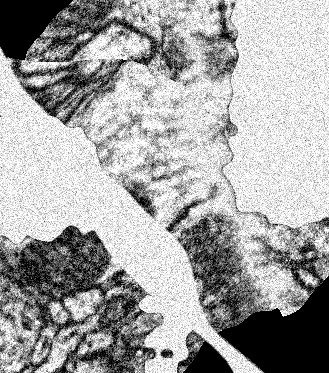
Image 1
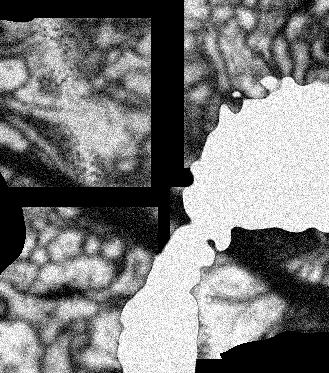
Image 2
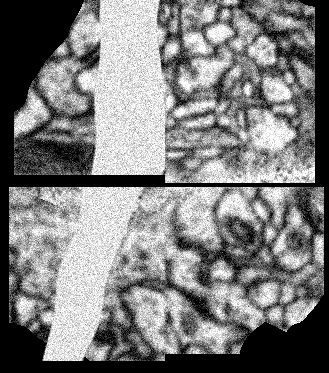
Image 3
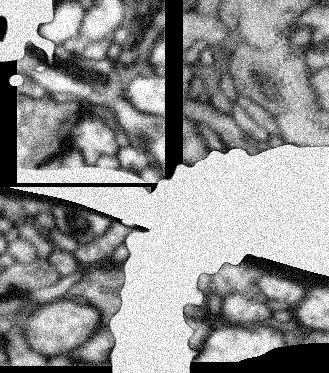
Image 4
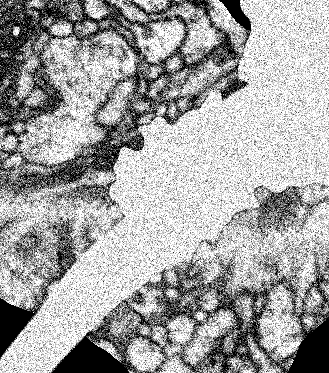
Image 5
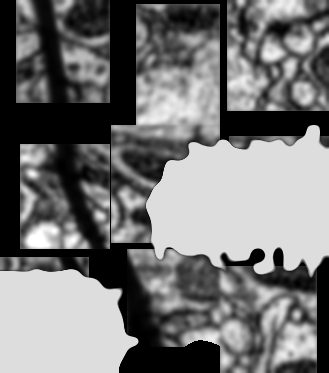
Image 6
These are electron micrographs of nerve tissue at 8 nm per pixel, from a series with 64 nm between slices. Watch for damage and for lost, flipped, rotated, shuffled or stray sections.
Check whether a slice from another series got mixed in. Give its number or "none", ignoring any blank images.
1

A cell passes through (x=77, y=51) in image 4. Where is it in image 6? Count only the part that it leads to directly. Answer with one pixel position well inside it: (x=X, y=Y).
(x=83, y=6)

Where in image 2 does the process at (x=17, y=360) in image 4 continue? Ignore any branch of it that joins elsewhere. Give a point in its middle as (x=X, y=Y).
(x=56, y=366)

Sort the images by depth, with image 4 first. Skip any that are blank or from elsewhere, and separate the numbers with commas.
4, 3, 2, 5, 6

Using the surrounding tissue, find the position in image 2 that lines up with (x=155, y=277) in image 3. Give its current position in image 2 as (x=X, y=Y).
(x=123, y=293)

